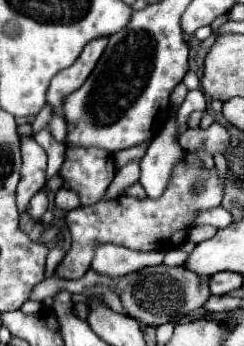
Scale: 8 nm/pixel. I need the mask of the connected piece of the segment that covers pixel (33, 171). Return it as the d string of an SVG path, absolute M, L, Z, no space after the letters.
M20 136L20 152L22 152L22 166L20 166L20 182L16 204L18 210L26 210L26 202L42 190L46 182L46 152L42 146L34 142L32 136Z

